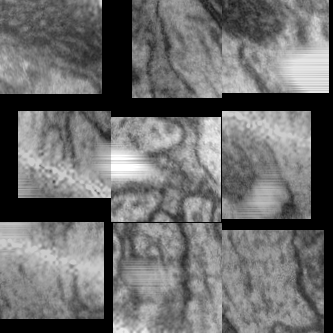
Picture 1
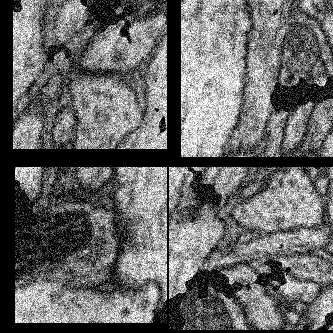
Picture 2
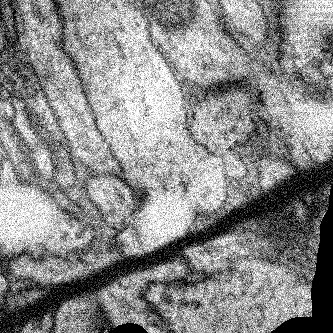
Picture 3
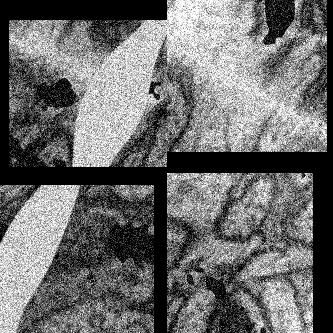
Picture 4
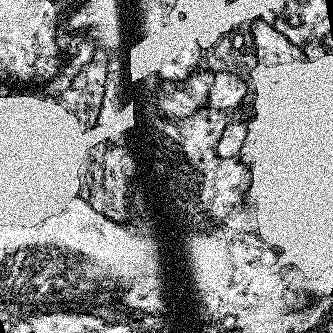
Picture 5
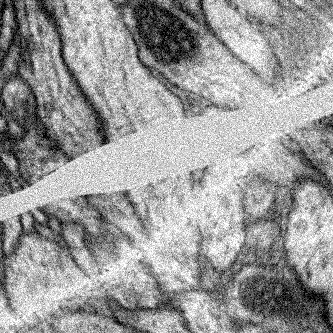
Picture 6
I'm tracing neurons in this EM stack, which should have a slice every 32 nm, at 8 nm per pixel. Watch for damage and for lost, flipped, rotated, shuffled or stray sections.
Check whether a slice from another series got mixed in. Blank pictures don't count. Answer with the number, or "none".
5

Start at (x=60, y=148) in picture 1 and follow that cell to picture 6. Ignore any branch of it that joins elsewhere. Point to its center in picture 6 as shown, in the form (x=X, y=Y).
(x=258, y=200)

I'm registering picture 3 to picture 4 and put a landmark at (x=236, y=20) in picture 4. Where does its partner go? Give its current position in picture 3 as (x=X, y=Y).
(x=78, y=31)

